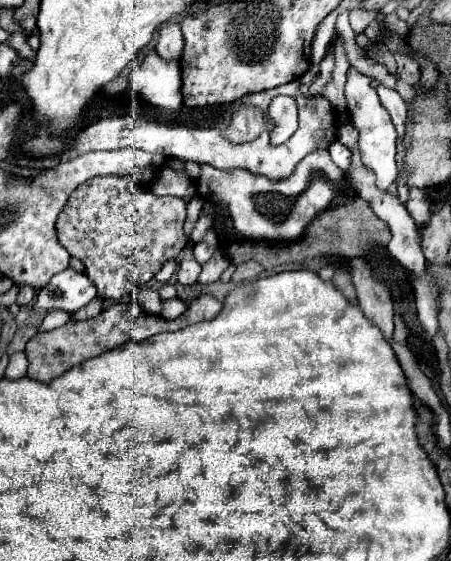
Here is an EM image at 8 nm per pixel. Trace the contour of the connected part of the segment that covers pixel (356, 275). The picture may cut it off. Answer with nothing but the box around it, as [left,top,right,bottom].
[348,258,394,340]

